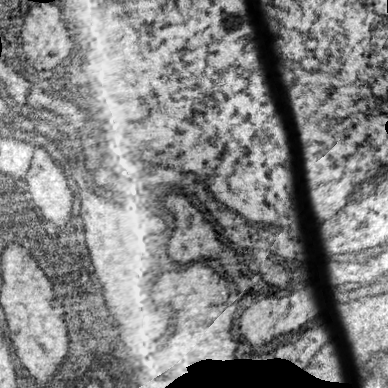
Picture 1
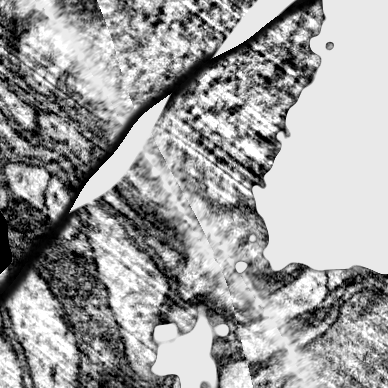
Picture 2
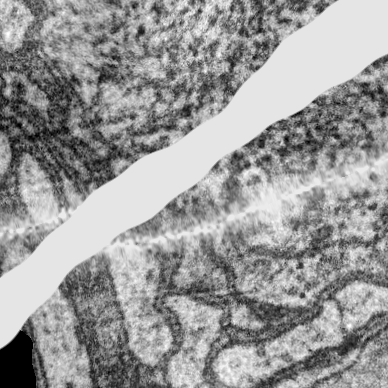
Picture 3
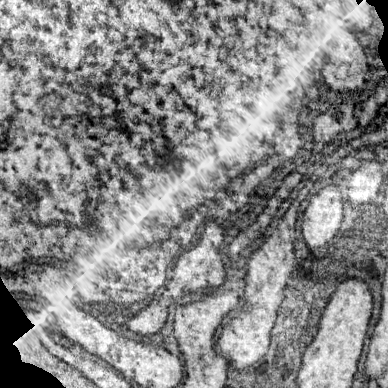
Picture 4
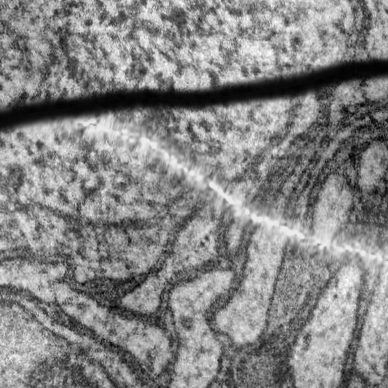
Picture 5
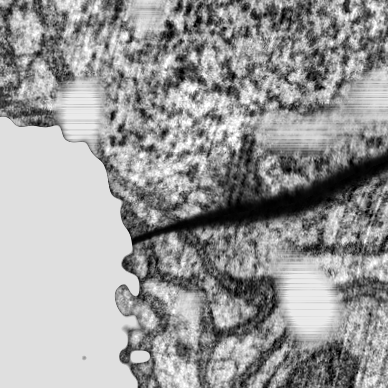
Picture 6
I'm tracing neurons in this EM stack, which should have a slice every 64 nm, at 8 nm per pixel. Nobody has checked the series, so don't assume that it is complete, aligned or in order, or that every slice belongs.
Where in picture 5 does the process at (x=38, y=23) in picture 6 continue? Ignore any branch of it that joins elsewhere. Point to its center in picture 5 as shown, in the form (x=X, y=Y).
(x=380, y=41)

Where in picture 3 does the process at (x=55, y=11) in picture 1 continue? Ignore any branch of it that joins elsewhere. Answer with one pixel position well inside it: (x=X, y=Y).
(x=10, y=16)

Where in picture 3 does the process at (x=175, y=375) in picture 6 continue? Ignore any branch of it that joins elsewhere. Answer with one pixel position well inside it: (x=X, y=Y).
(x=201, y=321)

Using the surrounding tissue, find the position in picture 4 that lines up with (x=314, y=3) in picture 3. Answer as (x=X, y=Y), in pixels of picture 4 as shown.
(x=53, y=20)

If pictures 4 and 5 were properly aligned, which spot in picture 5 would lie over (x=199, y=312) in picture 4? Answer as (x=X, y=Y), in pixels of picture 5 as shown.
(x=196, y=287)

